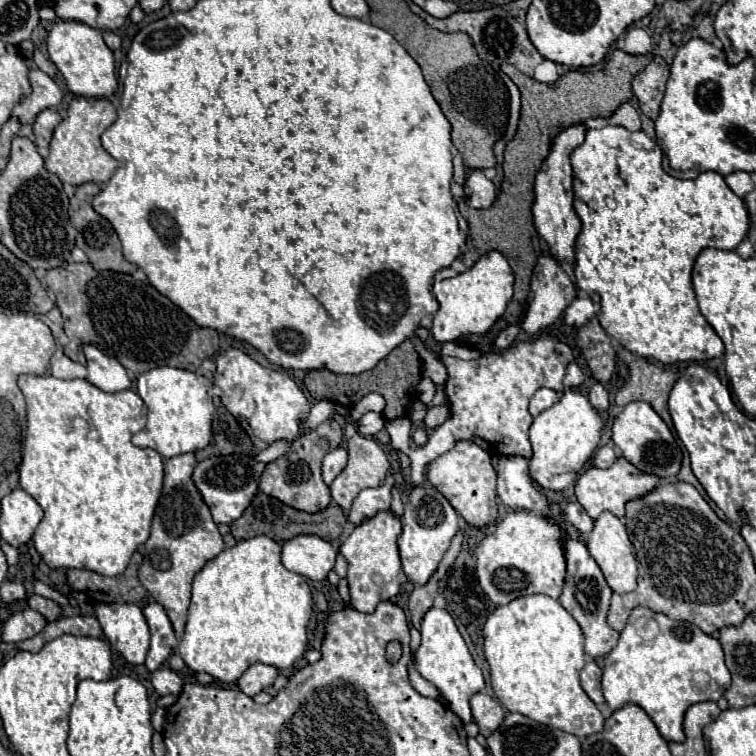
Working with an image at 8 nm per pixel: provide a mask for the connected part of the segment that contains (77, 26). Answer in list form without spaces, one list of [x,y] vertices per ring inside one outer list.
[[[56,21],[46,37],[46,51],[56,69],[64,75],[68,89],[80,97],[110,97],[116,87],[114,55],[102,39],[102,31],[80,21]]]

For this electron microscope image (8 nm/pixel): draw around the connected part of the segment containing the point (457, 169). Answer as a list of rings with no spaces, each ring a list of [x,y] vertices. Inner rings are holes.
[[[456,151],[456,153],[454,153],[454,181],[456,181],[458,185],[464,185],[464,179],[466,179],[466,173],[464,173],[462,155]]]

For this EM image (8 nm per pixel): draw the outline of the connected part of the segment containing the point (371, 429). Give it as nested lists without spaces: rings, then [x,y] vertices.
[[[366,413],[360,421],[358,421],[358,431],[364,435],[364,437],[372,437],[376,435],[382,427],[384,427],[386,419],[380,415],[380,413]]]

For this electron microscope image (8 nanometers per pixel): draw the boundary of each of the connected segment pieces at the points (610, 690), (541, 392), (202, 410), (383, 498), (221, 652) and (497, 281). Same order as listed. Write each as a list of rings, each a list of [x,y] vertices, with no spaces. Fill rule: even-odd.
[[[636,607],[620,633],[618,645],[604,659],[602,693],[612,711],[630,703],[642,707],[666,741],[682,743],[684,713],[700,701],[718,701],[730,687],[720,641],[688,621],[674,621],[662,613]]]
[[[538,389],[534,397],[530,399],[530,413],[532,417],[538,417],[544,409],[552,407],[558,401],[558,393],[552,389]]]
[[[156,367],[138,375],[136,387],[148,407],[146,429],[132,437],[136,447],[150,447],[168,459],[180,453],[204,449],[210,443],[214,403],[208,397],[210,383],[204,375],[176,367]]]
[[[388,473],[384,485],[376,489],[364,489],[360,495],[354,499],[351,510],[348,514],[348,520],[355,526],[359,525],[372,517],[379,510],[390,509],[390,499],[392,499],[392,487],[395,479],[392,473]]]
[[[270,537],[244,539],[238,541],[236,547],[224,549],[218,557],[208,561],[194,577],[186,631],[178,647],[178,655],[192,671],[204,671],[222,683],[234,683],[258,661],[284,671],[292,669],[304,655],[308,642],[307,625],[313,613],[312,595],[306,579],[282,565],[280,553],[282,547]]]
[[[498,251],[482,255],[478,263],[466,273],[434,283],[432,293],[440,303],[440,309],[434,313],[432,321],[434,339],[446,343],[446,341],[456,341],[460,335],[486,333],[496,323],[496,319],[506,311],[506,305],[512,299],[512,287],[514,287],[512,267]]]

